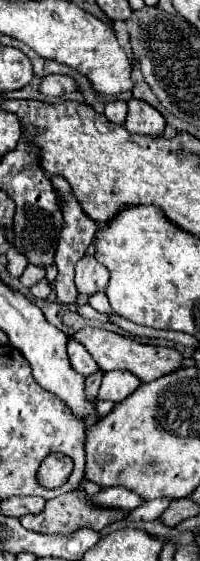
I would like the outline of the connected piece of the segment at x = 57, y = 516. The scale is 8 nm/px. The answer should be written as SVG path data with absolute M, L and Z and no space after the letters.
M71 490L63 496L57 496L53 500L47 500L45 510L39 514L25 514L21 518L21 524L27 530L43 532L43 534L53 534L53 532L75 532L77 528L91 528L91 530L103 530L113 522L125 520L129 512L115 512L115 508L95 508L91 504L91 498L85 494L85 490Z

